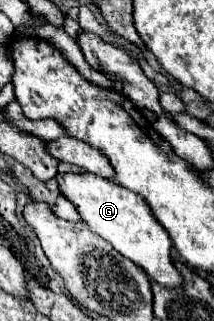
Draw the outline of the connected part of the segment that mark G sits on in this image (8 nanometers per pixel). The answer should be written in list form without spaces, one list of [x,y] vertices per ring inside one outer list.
[[[89,172],[57,174],[57,182],[59,182],[61,194],[75,204],[83,222],[87,222],[87,226],[95,234],[111,242],[111,246],[119,254],[123,254],[133,264],[143,268],[151,282],[157,282],[165,288],[179,288],[183,284],[183,276],[175,268],[173,258],[171,258],[171,248],[173,248],[171,238],[165,232],[165,228],[155,220],[155,216],[151,214],[151,208],[141,196],[137,196],[135,192],[119,184],[113,184],[111,180],[105,180]]]

